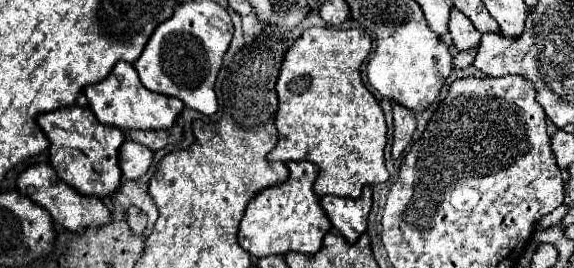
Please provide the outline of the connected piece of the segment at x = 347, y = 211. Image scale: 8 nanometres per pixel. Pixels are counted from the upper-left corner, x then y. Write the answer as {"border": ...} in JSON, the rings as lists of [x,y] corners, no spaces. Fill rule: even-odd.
{"border":[[[364,187],[358,199],[326,195],[320,199],[320,205],[326,211],[330,223],[346,237],[346,241],[356,243],[356,239],[366,231],[368,225],[368,213],[372,207],[372,189]]]}

